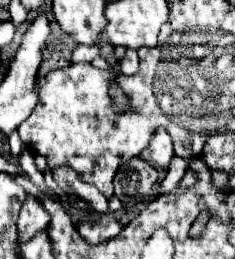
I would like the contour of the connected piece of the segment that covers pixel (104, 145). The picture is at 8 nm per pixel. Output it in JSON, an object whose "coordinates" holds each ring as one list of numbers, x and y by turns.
{"coordinates":[[157,46,139,50,139,58,141,58,141,64,139,64,139,72,135,76,119,76,115,80,117,86,125,92,125,96,129,100,129,110,125,110,125,112,117,112,117,108,113,106,115,102,109,96,111,78,109,78,107,70,93,68,91,64,69,64,67,68,53,70,45,78,41,78,37,82,37,106,33,108,31,116,27,120,23,120,17,128,25,148,31,152,43,154,49,160,49,168,71,166,85,182,95,182,95,186,107,198,113,194,111,182,113,182,113,172,117,172,117,166,121,166,121,162,127,162,133,156,139,156,141,150,145,146,149,146,149,140,153,138,153,134,157,132,159,126,171,134,175,156,179,156,179,158,199,156,201,138,197,138,197,134,189,134,189,130,185,130,185,126,173,126,173,122,169,122,169,118,165,118,165,114,161,114,161,110,157,110,157,102,153,102,153,66,157,66]]}

